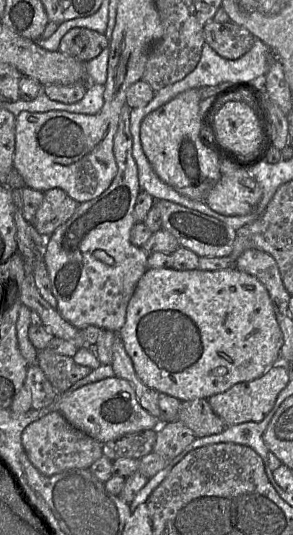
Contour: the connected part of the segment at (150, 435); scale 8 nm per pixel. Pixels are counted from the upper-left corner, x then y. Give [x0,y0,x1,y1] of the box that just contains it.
[103,430,156,460]

